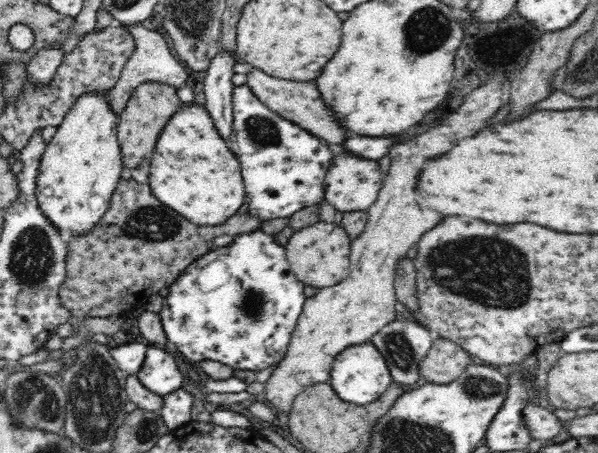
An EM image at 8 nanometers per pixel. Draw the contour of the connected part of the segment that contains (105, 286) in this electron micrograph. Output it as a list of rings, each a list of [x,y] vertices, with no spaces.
[[[132,178],[129,180],[121,179],[114,190],[114,193],[112,193],[112,199],[110,199],[110,207],[108,207],[108,211],[106,211],[106,213],[98,219],[96,225],[94,225],[94,227],[92,227],[86,235],[72,235],[67,238],[67,244],[69,245],[68,256],[66,259],[67,280],[60,286],[59,289],[60,303],[63,303],[63,306],[71,313],[71,315],[75,315],[81,319],[86,317],[105,318],[110,317],[111,315],[127,317],[133,310],[142,307],[143,303],[146,302],[151,295],[158,294],[162,287],[169,287],[169,285],[172,285],[172,283],[176,281],[176,278],[178,278],[178,276],[182,274],[192,262],[195,262],[196,259],[200,259],[200,257],[204,257],[204,255],[208,255],[210,251],[214,251],[211,248],[211,241],[214,238],[221,235],[231,235],[232,237],[236,237],[239,235],[249,234],[258,230],[261,227],[261,223],[262,221],[252,218],[250,214],[241,216],[234,214],[232,217],[228,217],[224,223],[220,223],[220,225],[196,225],[189,219],[186,219],[183,215],[180,215],[180,213],[172,211],[168,205],[160,203],[160,200],[156,199],[156,197],[152,195],[152,189],[150,189],[149,184],[140,185],[140,183],[134,181]]]

